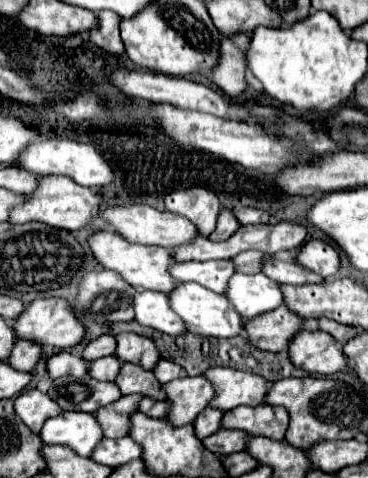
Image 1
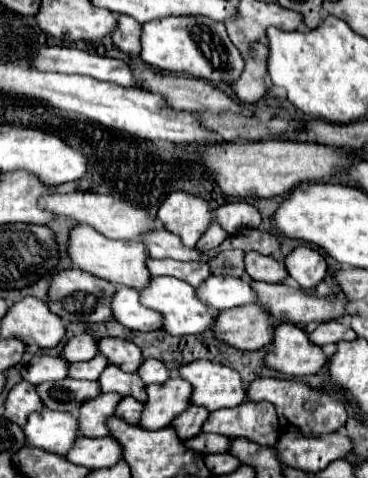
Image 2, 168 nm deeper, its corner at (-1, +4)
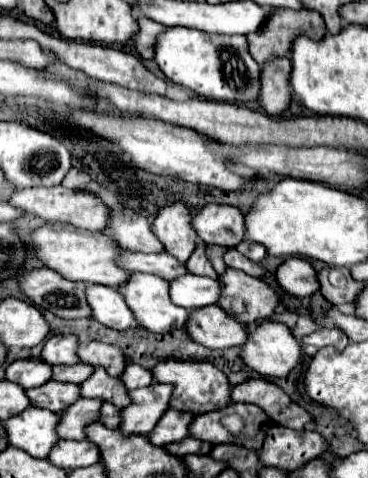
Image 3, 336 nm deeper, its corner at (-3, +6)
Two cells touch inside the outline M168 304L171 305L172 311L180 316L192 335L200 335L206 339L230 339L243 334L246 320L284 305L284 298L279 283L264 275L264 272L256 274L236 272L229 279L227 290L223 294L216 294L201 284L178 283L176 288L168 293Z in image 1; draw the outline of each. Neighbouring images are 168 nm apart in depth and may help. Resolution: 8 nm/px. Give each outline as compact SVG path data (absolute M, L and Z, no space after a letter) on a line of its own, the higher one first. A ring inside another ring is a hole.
M262 271L256 274L236 272L229 279L225 294L239 315L246 320L284 305L279 283L275 283Z
M192 282L178 283L176 288L168 293L168 304L171 305L172 311L180 316L192 335L200 335L206 339L230 339L243 334L246 319L239 315L225 293L216 294L201 284Z

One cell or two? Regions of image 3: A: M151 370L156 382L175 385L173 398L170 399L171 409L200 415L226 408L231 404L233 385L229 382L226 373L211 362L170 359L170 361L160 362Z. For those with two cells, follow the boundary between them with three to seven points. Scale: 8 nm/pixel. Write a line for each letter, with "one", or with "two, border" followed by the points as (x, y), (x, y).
A: one

